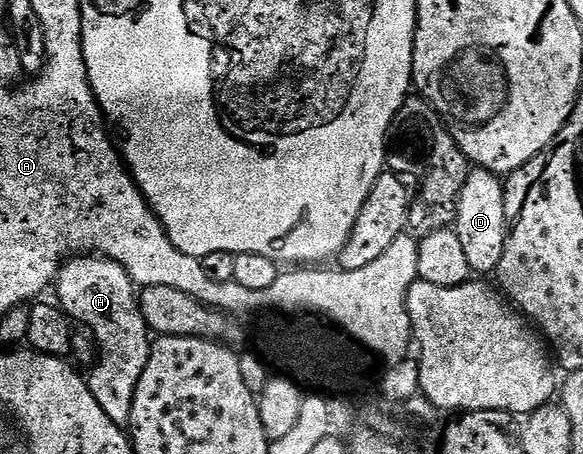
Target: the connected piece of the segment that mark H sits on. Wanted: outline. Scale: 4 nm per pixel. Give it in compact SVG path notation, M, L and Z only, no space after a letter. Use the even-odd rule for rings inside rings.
M73 256L60 267L56 275L55 301L73 323L85 326L98 357L91 367L92 375L86 381L94 400L102 412L121 428L127 427L134 404L134 392L138 392L138 380L146 372L150 360L153 339L148 322L140 311L138 287L126 271L103 256ZM100 358L100 359L99 359ZM96 366L96 367L95 367Z

